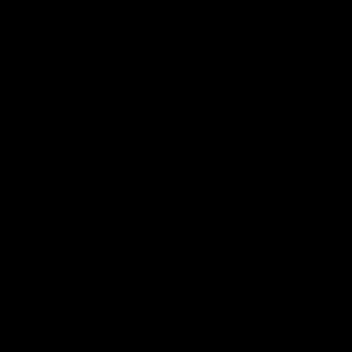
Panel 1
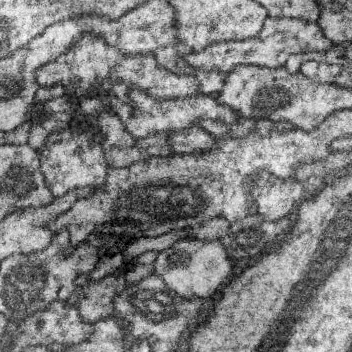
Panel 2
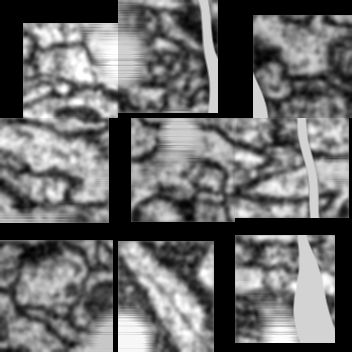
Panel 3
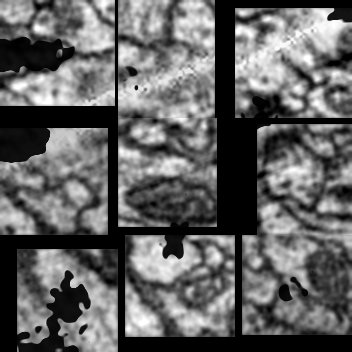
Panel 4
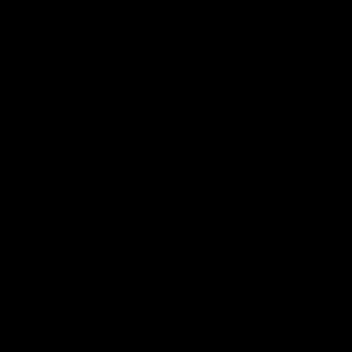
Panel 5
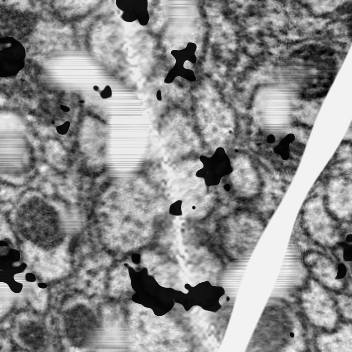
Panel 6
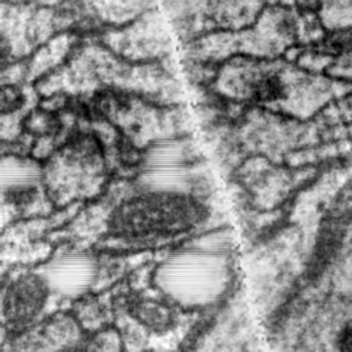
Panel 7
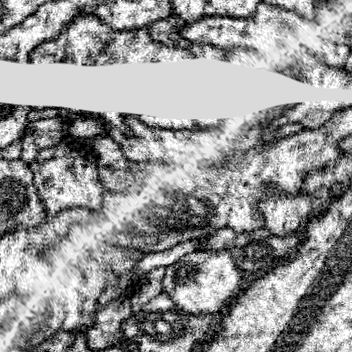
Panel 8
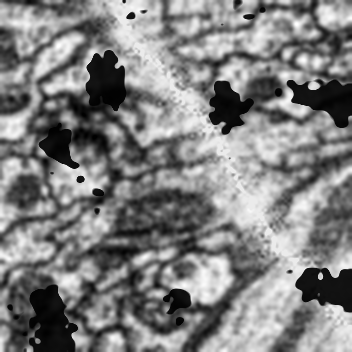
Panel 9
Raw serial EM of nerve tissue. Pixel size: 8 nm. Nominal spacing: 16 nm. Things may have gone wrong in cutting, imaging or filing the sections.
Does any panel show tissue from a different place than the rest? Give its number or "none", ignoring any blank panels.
6

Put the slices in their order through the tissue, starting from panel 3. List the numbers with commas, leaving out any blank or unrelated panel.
3, 8, 2, 9, 7, 4

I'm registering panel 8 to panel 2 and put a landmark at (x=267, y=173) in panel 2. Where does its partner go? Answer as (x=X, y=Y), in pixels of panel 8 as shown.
(x=274, y=185)

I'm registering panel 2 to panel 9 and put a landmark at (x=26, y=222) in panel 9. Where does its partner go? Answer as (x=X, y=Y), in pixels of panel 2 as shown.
(x=19, y=211)

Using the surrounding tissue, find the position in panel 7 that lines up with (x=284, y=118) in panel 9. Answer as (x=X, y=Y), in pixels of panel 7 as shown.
(x=288, y=118)

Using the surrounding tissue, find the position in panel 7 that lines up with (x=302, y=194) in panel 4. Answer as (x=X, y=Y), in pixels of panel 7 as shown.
(x=65, y=195)

